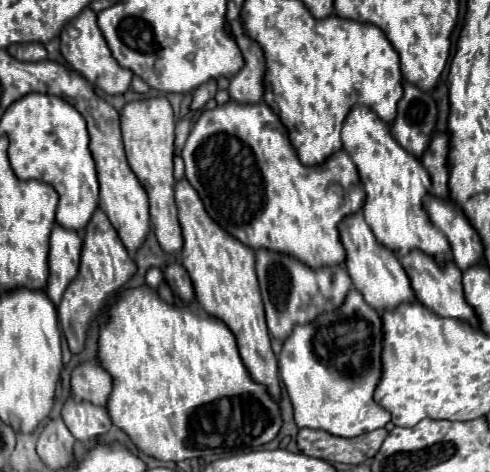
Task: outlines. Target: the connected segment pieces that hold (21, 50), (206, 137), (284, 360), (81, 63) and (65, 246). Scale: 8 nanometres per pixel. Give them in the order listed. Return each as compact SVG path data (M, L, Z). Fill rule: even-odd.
M25 43L25 45L9 45L7 51L19 61L43 61L47 51L41 43Z
M229 101L213 111L205 109L199 115L181 155L185 161L185 177L197 189L211 219L247 247L287 253L309 267L345 263L347 253L343 251L343 243L339 243L339 223L347 215L361 211L363 199L367 197L359 171L345 151L335 153L319 167L307 167L295 155L295 147L291 147L281 119L267 103L237 105Z
M355 289L347 293L343 307L319 315L319 319L307 325L295 327L283 343L283 351L279 355L279 375L291 399L297 427L323 429L337 437L359 437L385 427L391 421L391 413L373 401L373 393L381 379L381 351L383 319L379 311L375 311Z
M83 9L79 17L75 17L61 33L61 55L67 59L67 63L79 71L87 81L99 89L103 89L107 95L121 95L129 91L133 73L119 67L119 63L113 59L107 41L103 39L103 33L97 25L97 13L93 9Z
M55 225L51 231L51 251L49 251L49 283L47 283L47 295L59 305L59 299L63 297L63 291L67 289L67 283L75 279L75 271L79 271L79 243L83 239L77 231L65 229Z

